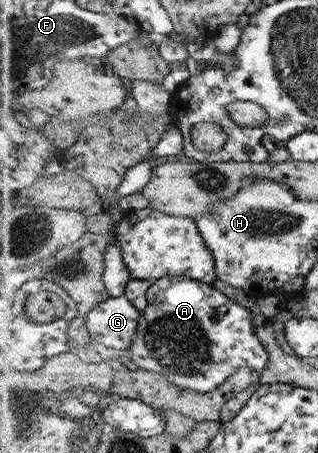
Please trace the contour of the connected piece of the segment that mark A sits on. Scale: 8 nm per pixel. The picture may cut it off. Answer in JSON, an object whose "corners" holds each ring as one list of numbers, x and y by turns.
{"corners":[[185,276,162,277,154,281,151,289,148,289,148,308,144,311,140,319,140,328,138,329,137,337,129,351,131,352,131,357,142,368,166,375,169,381,176,386,181,386,185,390,193,390,199,393,207,393,208,391,219,388,220,385,223,385,227,380,231,379,241,368,255,368,260,372,263,368,267,367,268,363,267,349,264,348,263,342,260,341,260,338,255,333,255,317,252,317,251,309,248,306,241,305,240,302,235,301,228,294,217,289,214,284,208,284,204,281,194,280]]}

